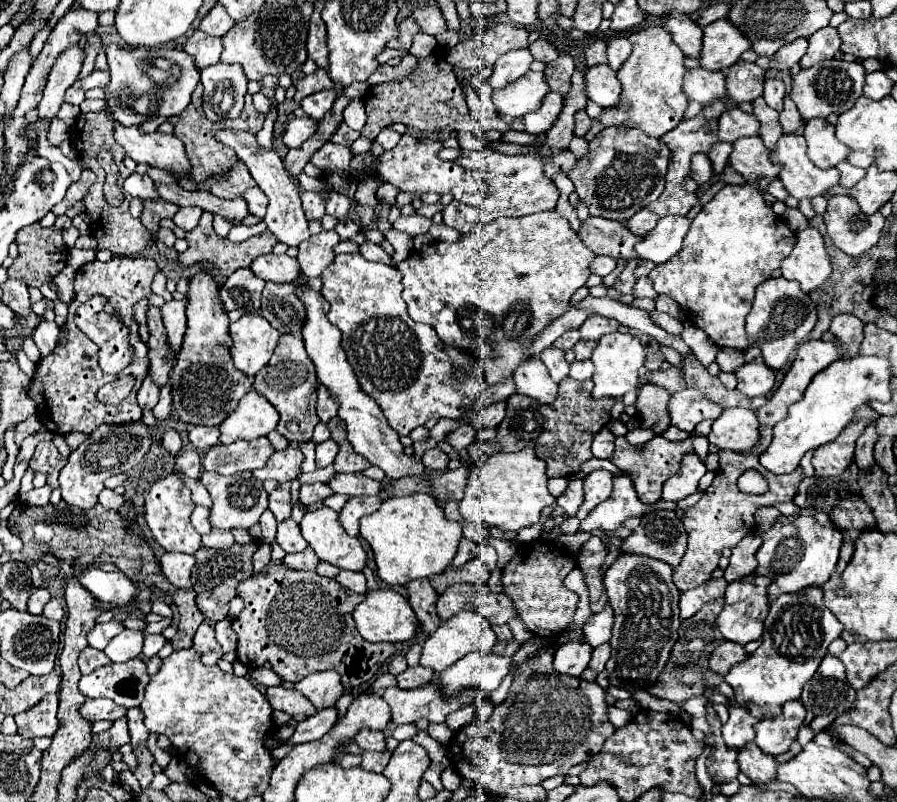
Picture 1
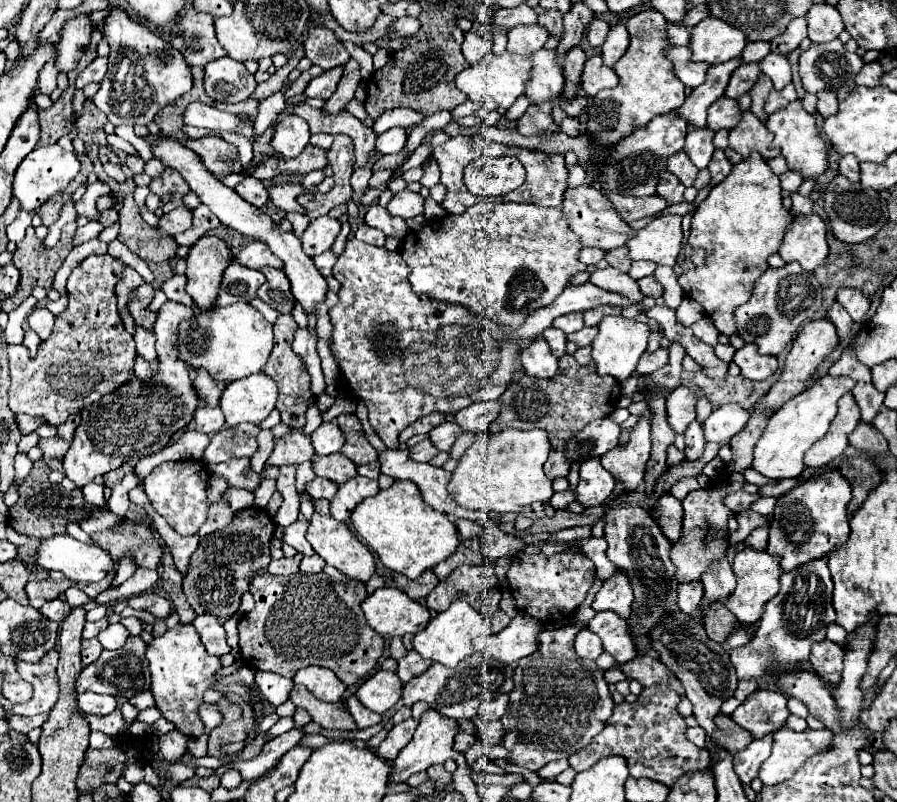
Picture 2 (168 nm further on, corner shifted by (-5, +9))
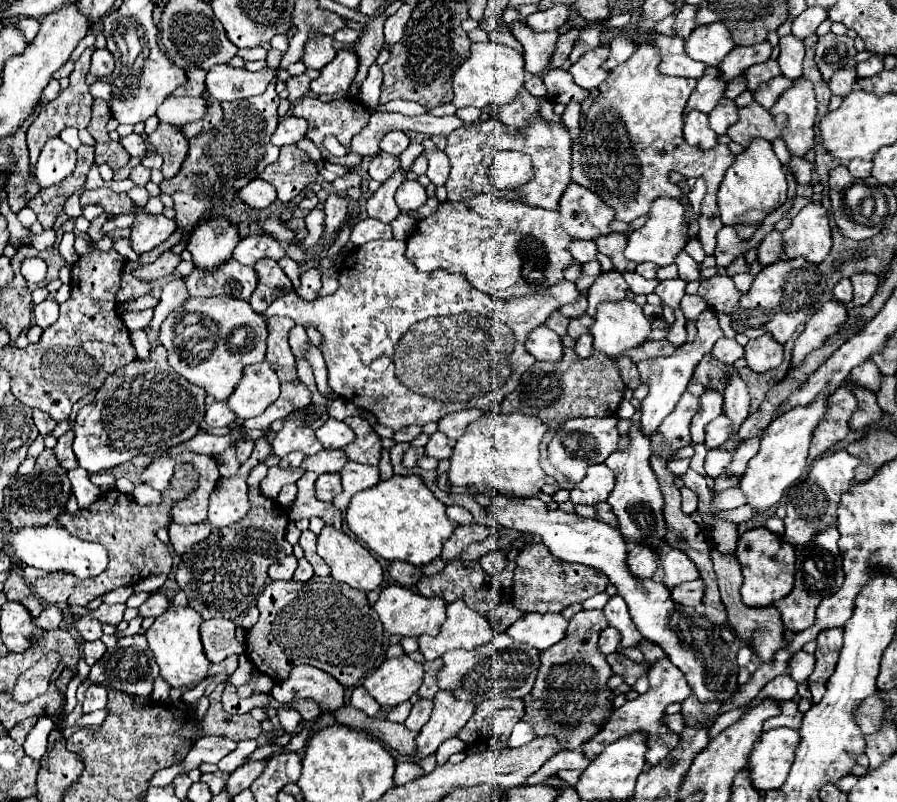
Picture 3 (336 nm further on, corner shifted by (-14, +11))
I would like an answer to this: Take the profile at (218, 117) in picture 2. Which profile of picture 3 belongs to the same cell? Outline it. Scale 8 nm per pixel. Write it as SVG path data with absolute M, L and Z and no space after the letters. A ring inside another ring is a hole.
M171 96L159 106L157 118L161 122L167 122L167 124L183 126L187 122L203 120L207 110L209 110L209 102L207 102L205 96L201 96L201 98L189 98L189 96L179 96L177 98L177 96Z

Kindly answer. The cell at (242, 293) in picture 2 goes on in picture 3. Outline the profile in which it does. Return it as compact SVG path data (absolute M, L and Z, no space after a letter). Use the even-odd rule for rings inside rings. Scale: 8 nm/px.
M235 260L215 270L215 274L203 274L201 270L193 270L189 276L183 276L181 280L187 286L191 298L227 294L239 300L249 300L257 288L255 268L243 266Z

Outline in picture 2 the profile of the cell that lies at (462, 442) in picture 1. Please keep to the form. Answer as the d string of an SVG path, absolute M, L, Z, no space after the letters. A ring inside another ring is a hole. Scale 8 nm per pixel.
M444 422L440 426L436 426L432 432L430 432L430 442L434 442L434 446L442 452L448 452L454 444L454 440L462 434L462 430L458 428L458 424L454 422Z

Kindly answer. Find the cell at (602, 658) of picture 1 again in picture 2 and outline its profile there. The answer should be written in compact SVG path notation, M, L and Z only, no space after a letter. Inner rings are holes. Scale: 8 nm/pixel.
M598 612L588 622L588 628L602 638L604 652L612 654L616 662L628 662L638 654L626 620L616 616L616 612Z

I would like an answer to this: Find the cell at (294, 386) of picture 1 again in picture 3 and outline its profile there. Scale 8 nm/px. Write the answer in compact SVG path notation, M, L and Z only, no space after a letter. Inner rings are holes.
M273 316L267 318L269 338L267 338L267 356L265 360L273 366L281 382L299 382L297 362L289 348L289 332L295 326L291 318Z

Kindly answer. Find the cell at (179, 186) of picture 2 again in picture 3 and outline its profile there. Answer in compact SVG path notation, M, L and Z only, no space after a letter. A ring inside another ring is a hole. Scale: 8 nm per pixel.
M161 122L159 128L147 140L157 148L157 152L165 160L163 166L161 166L163 176L173 178L181 170L181 164L183 164L183 160L187 158L187 152L189 152L189 144L183 138L181 130L177 126Z

